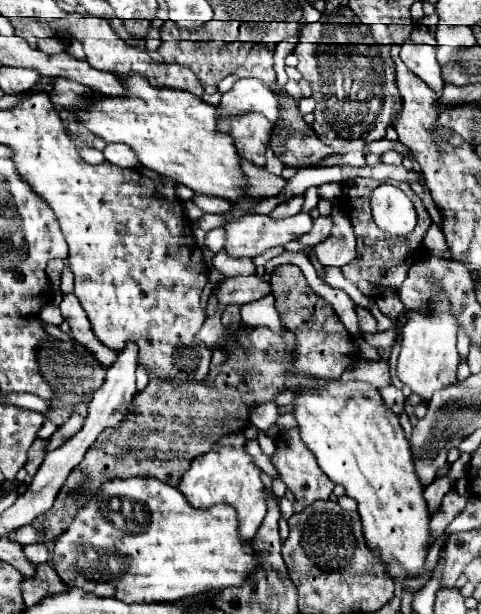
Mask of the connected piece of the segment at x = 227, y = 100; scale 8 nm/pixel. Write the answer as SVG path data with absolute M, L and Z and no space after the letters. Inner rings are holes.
M238 79L234 87L222 95L216 107L216 117L236 117L260 113L272 123L278 119L278 95L274 95L258 79Z

